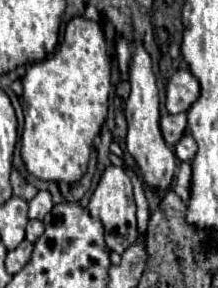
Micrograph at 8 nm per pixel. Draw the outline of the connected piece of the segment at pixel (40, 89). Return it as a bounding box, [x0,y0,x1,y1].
[20,18,110,186]

